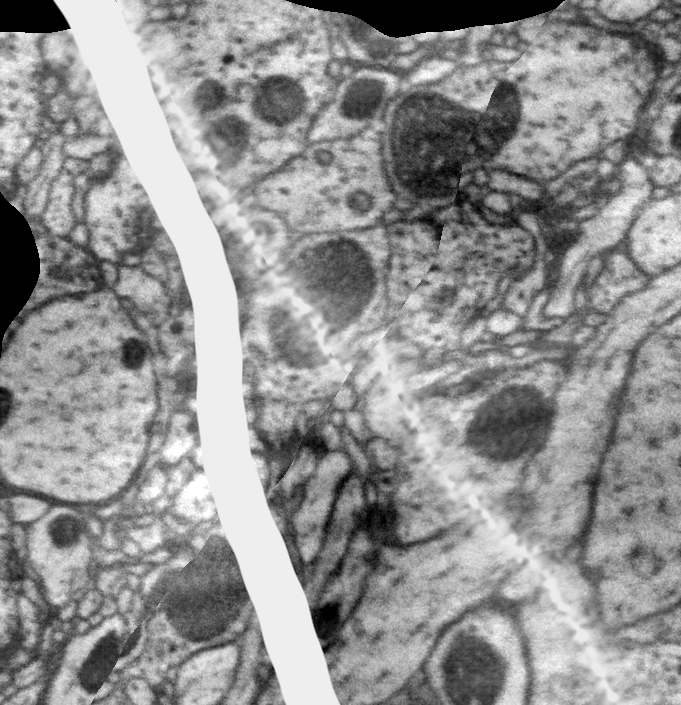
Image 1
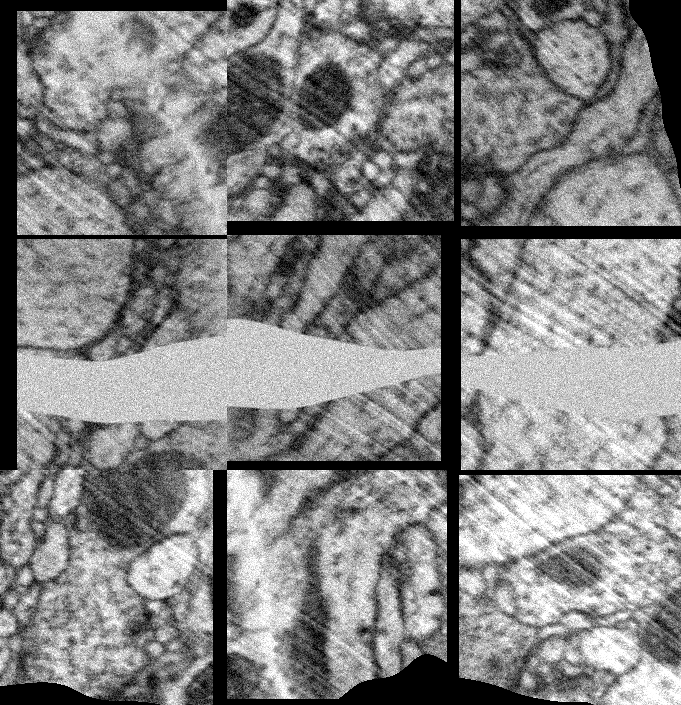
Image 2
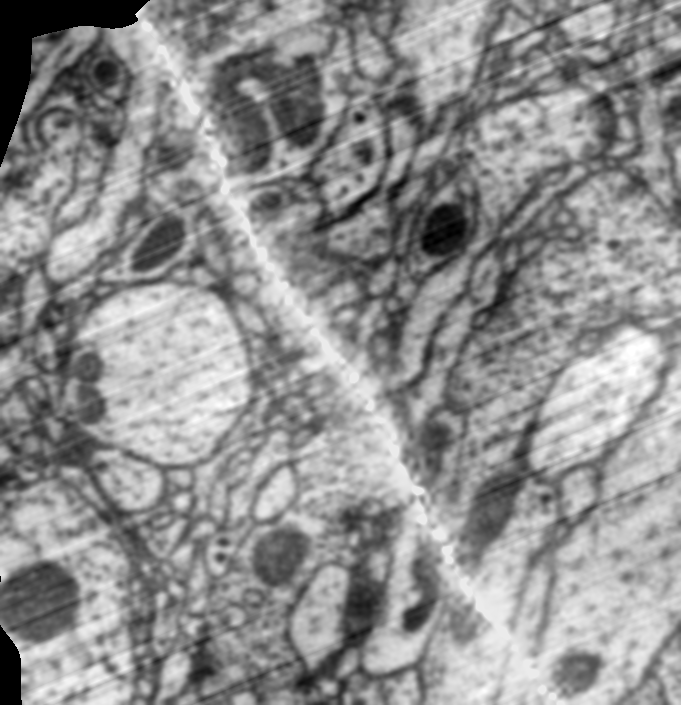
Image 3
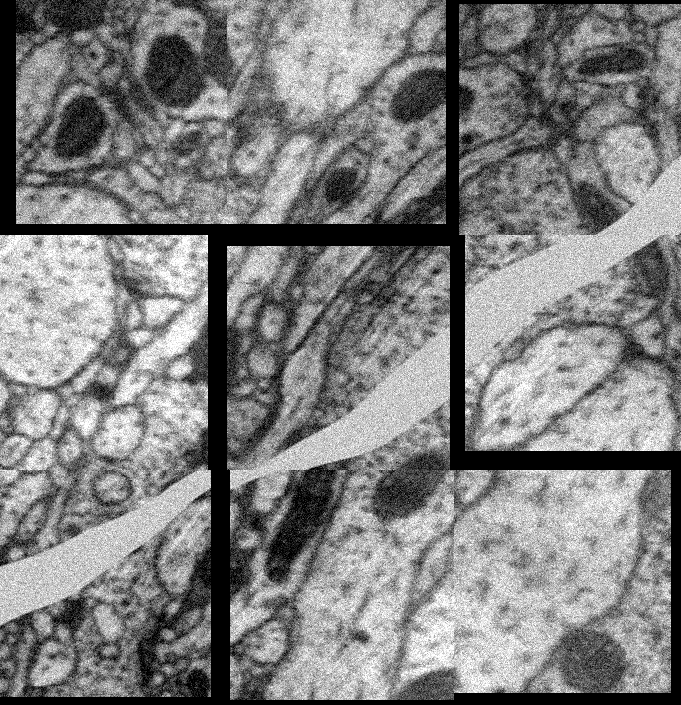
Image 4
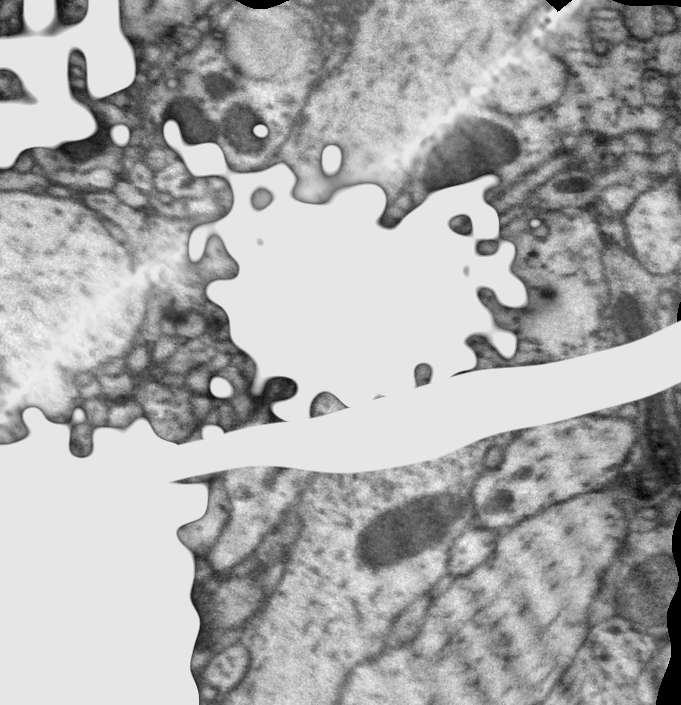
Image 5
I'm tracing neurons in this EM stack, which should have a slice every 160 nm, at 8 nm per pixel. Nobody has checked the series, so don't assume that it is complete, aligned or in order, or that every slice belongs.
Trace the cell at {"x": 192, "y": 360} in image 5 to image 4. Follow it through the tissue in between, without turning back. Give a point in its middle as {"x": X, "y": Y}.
{"x": 290, "y": 170}

